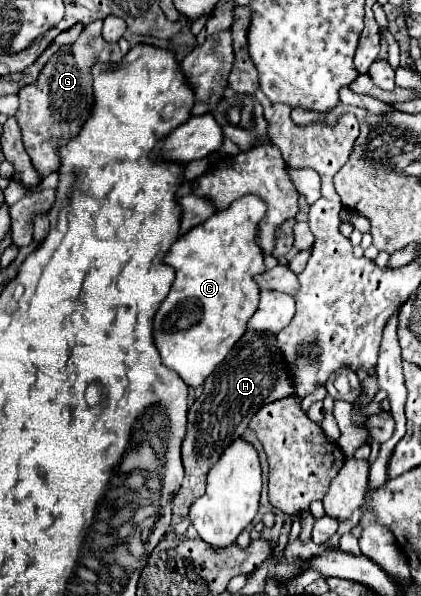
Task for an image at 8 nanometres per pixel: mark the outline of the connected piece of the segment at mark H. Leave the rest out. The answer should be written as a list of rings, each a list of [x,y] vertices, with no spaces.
[[[246,330],[226,360],[206,378],[202,394],[188,410],[188,432],[182,442],[182,464],[186,478],[172,500],[172,510],[176,516],[188,516],[192,502],[206,492],[206,474],[214,464],[214,458],[218,458],[218,454],[234,438],[242,436],[252,414],[256,414],[264,404],[276,402],[278,398],[286,398],[290,394],[290,378],[286,374],[286,362],[282,354],[278,354],[276,336]]]

